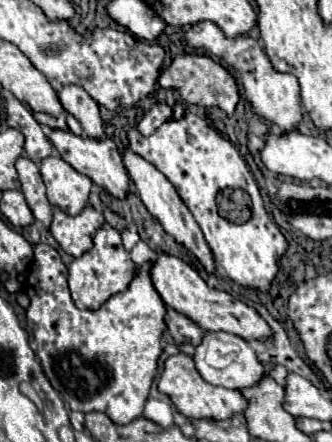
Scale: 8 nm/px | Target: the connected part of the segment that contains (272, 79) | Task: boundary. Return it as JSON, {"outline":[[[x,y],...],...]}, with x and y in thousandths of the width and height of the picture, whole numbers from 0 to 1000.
{"outline":[[[614,45],[584,54],[560,77],[554,77],[554,95],[578,109],[614,109],[633,122],[669,131],[675,140],[687,140],[699,154],[711,154],[729,167],[729,186],[735,186],[735,208],[741,222],[753,226],[753,235],[765,240],[765,249],[837,281],[855,299],[886,294],[892,281],[910,271],[910,244],[904,244],[904,199],[898,199],[898,181],[886,167],[867,163],[837,163],[801,118],[783,109],[783,95],[765,90],[759,81],[711,81],[711,86],[687,86],[645,50]]]}

